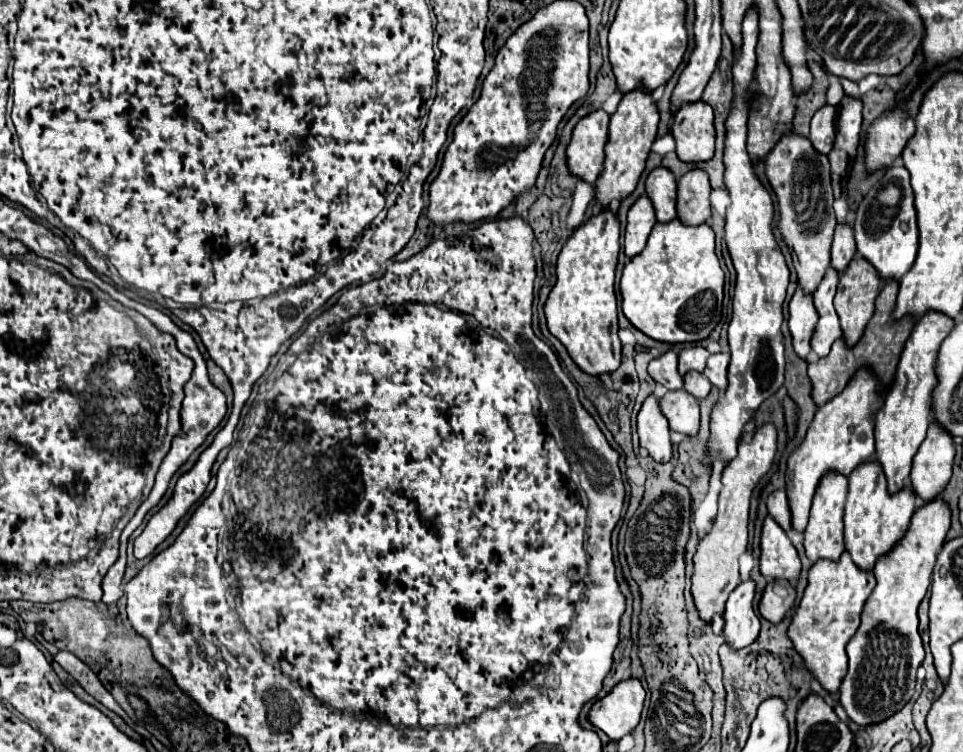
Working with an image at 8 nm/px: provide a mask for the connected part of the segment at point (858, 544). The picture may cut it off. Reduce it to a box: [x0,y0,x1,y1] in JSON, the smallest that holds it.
[844,460,916,570]

